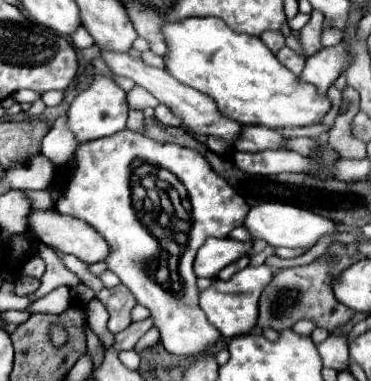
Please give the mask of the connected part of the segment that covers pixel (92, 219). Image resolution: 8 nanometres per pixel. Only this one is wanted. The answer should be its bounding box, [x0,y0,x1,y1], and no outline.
[55,129,249,359]

